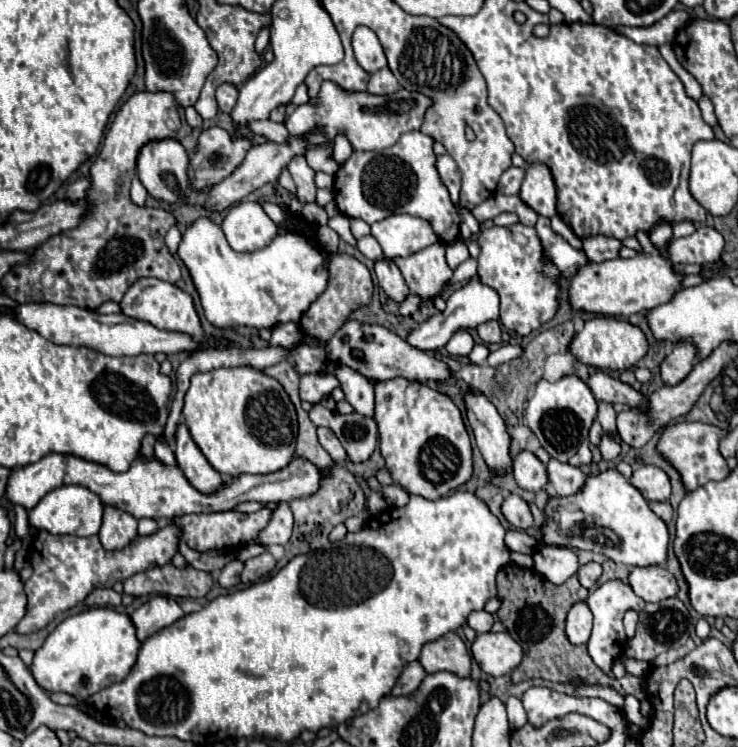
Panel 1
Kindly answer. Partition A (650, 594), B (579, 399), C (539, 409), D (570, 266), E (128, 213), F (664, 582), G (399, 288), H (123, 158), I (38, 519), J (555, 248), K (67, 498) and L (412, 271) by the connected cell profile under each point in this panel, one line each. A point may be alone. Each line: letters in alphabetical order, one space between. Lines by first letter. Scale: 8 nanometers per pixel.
A F
B C
D J
E H
G
I K
L

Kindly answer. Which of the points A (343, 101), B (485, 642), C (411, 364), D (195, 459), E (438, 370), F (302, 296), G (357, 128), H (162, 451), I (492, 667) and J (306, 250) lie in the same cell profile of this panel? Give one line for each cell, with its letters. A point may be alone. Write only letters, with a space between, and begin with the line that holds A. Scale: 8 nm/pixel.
A G
B I
C E
D
F J
H

